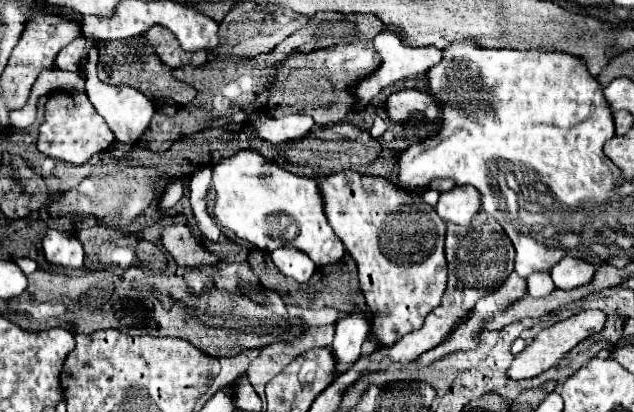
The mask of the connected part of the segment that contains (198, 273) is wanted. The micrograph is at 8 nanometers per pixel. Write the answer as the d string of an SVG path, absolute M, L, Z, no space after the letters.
M202 265L202 267L194 267L194 269L186 269L184 271L184 279L188 281L190 289L194 293L198 293L198 295L204 293L204 285L208 281L214 281L214 277L216 277L214 265Z

